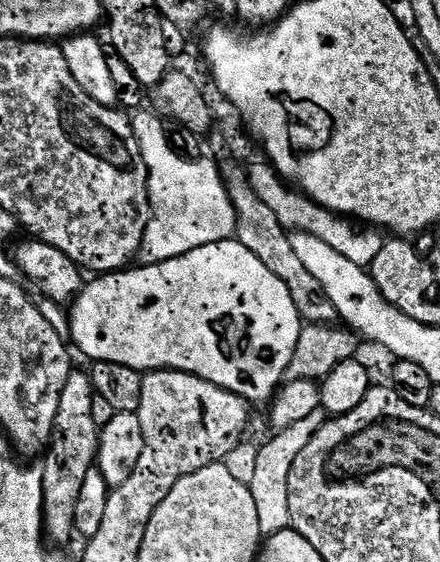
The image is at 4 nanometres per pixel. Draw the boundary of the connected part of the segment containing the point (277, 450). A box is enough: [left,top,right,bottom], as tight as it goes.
[250,408,328,536]

